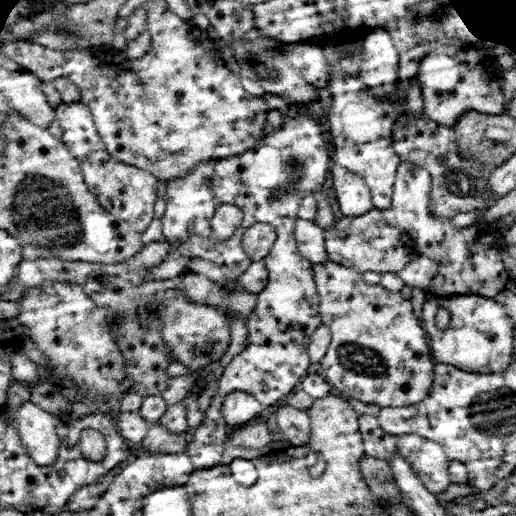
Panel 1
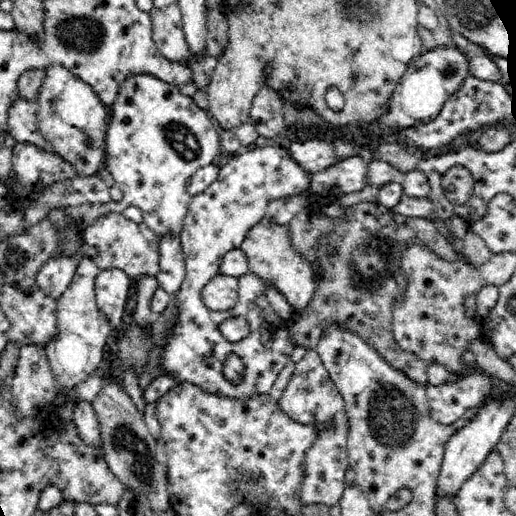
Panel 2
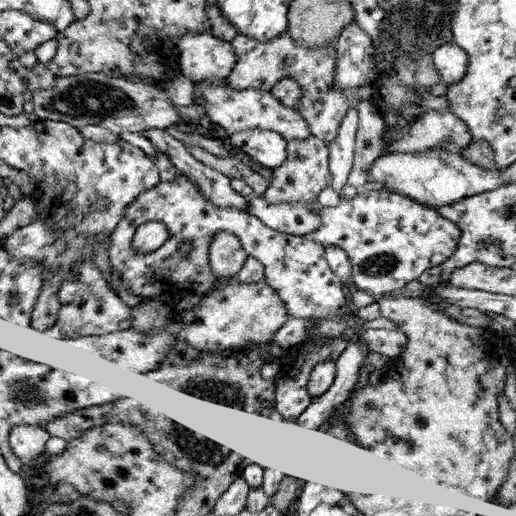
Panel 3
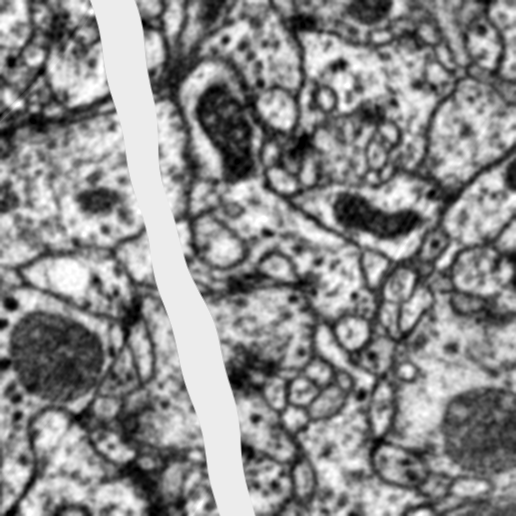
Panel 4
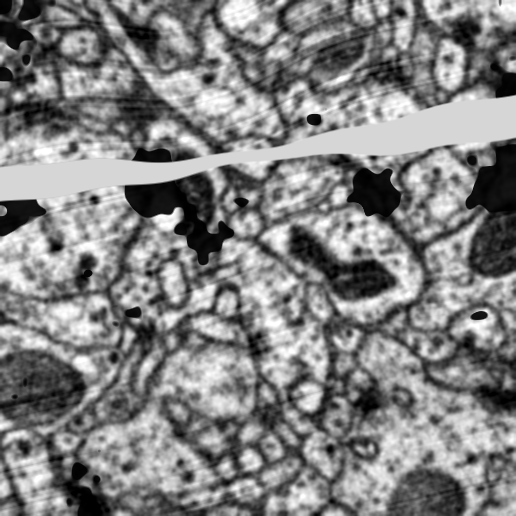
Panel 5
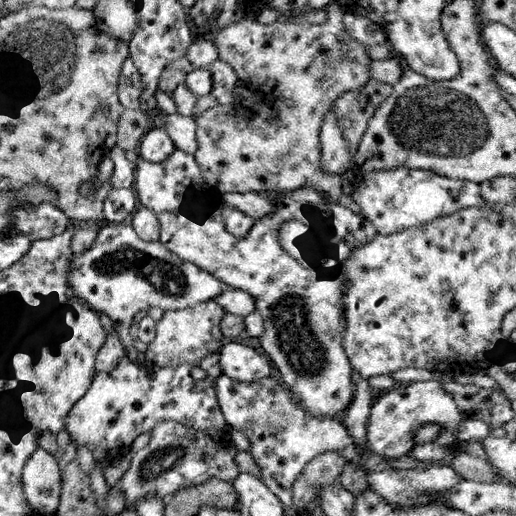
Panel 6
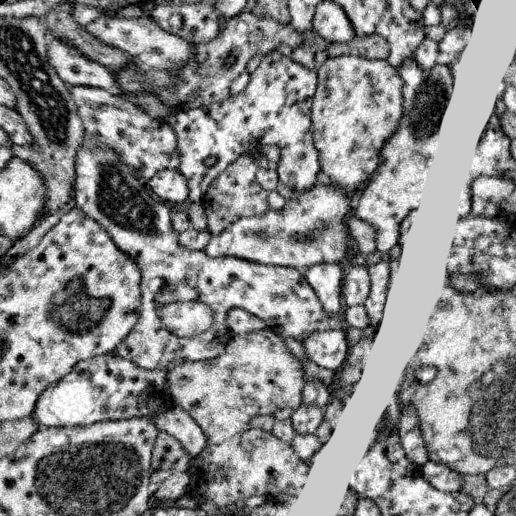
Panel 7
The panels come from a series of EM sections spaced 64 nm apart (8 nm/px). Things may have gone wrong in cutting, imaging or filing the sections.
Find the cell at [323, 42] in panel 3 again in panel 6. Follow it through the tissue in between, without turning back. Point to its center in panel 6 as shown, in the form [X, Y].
[181, 507]

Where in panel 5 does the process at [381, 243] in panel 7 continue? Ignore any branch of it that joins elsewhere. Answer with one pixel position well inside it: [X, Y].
[498, 258]

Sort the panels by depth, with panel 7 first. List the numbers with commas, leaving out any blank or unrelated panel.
7, 4, 6, 5, 1, 2, 3

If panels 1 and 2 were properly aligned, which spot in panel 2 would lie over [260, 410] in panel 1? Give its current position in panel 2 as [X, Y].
[292, 143]

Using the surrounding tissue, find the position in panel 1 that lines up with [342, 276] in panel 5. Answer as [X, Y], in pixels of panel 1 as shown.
[349, 344]

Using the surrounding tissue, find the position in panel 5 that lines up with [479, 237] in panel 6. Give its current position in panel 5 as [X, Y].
[10, 272]

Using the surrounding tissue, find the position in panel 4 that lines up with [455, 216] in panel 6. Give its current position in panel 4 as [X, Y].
[37, 256]

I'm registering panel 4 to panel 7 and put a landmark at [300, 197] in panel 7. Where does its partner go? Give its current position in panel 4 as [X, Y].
[398, 187]

